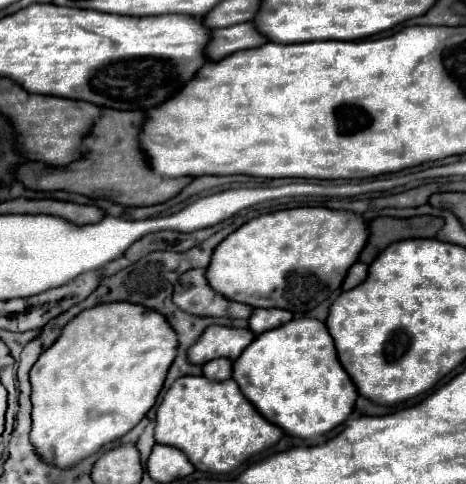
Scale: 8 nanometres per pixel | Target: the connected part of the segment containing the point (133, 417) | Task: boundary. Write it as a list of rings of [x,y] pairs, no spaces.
[[[106,302],[82,310],[60,332],[58,340],[36,360],[30,370],[32,384],[32,432],[38,454],[60,468],[74,466],[108,442],[130,432],[154,406],[168,368],[176,358],[178,336],[166,316],[130,302]]]

